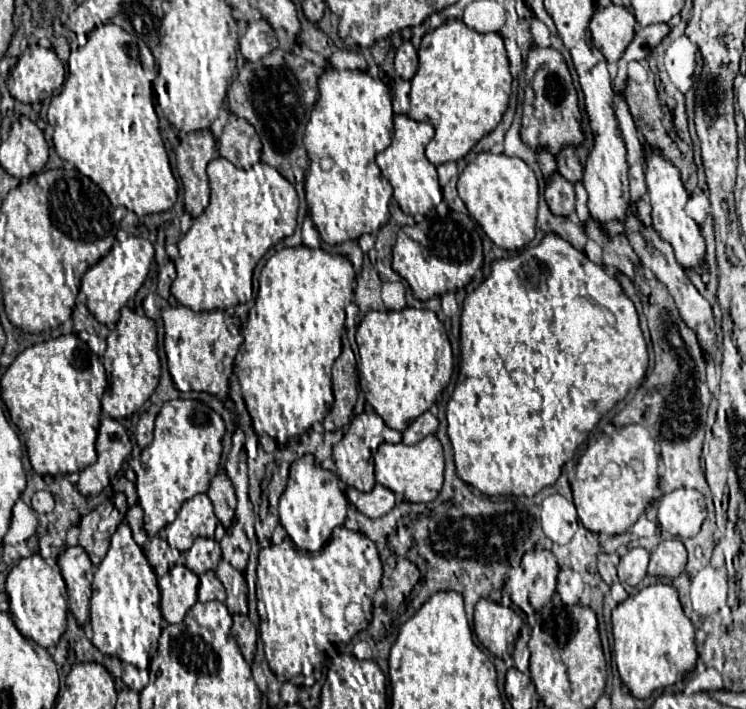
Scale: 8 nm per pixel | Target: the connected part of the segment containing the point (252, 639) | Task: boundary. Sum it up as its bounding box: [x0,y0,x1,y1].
[232,615,258,663]

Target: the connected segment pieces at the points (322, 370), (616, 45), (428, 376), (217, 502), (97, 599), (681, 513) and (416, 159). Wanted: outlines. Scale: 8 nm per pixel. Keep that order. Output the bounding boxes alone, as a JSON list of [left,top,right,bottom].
[[236,245,356,445],[590,5,636,61],[356,307,454,431],[208,469,236,527],[90,523,162,669],[658,489,706,539],[376,115,442,215]]

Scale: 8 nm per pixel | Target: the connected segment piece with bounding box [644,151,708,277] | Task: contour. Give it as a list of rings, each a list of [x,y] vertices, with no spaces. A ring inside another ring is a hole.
[[[652,151],[648,161],[646,161],[646,187],[648,187],[648,197],[652,203],[652,227],[656,229],[656,233],[672,245],[676,261],[688,269],[694,271],[696,275],[704,277],[708,275],[708,261],[706,261],[706,245],[704,245],[704,237],[700,233],[700,227],[694,223],[692,217],[686,215],[686,201],[688,201],[688,193],[680,181],[680,173],[674,165],[666,163],[660,153]]]

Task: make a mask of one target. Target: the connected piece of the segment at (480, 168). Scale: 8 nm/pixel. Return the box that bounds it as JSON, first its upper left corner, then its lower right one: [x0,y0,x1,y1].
[458,151,538,251]

